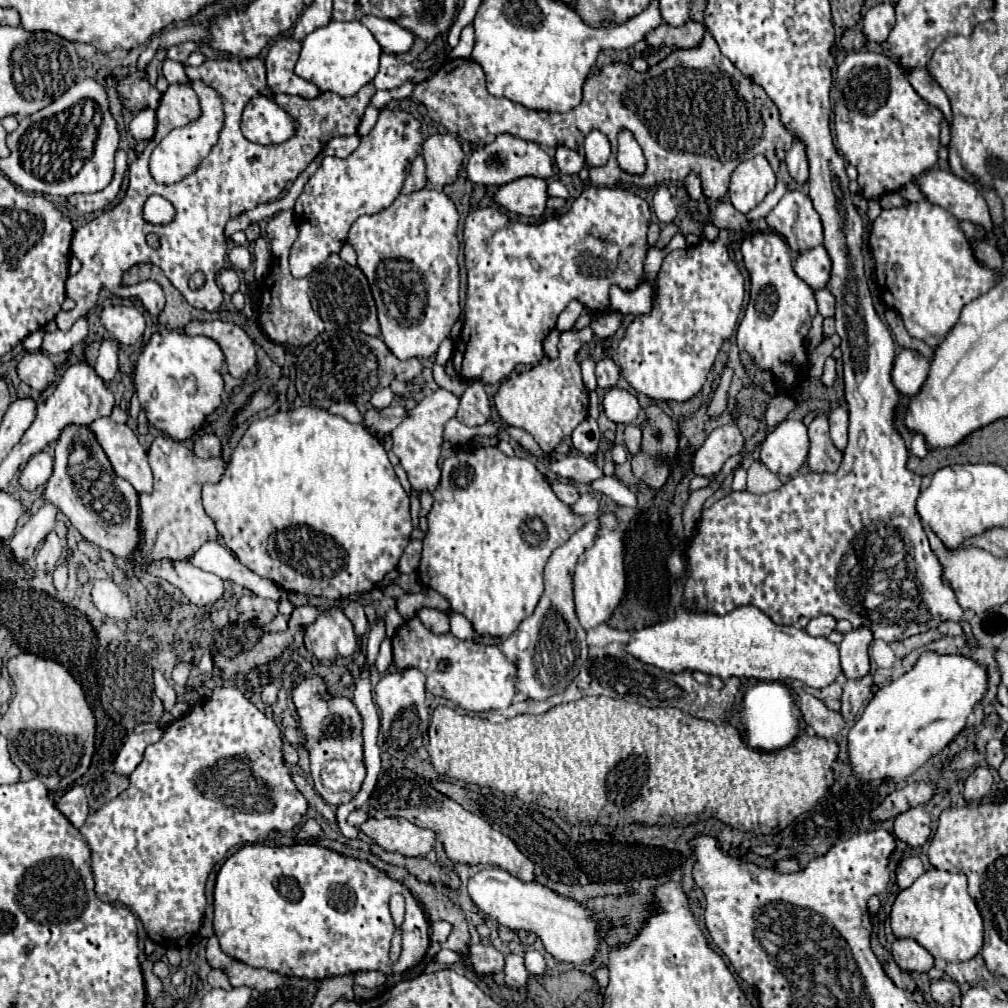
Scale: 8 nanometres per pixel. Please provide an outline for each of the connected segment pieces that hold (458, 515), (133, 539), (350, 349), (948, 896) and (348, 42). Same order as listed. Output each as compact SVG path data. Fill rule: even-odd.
M478 448L478 450L460 450L458 454L454 454L452 458L448 458L442 466L442 478L438 488L434 490L434 504L428 512L428 536L424 538L424 550L422 550L422 560L420 560L420 568L418 568L418 576L422 580L424 586L434 588L436 592L442 592L444 598L450 602L452 610L462 614L472 628L476 630L476 634L480 636L492 636L492 638L508 638L518 626L520 622L530 616L542 596L544 584L542 584L542 570L544 564L548 562L550 554L562 546L576 530L580 530L588 520L584 516L578 516L572 512L570 506L562 504L556 494L552 492L550 484L546 482L544 474L528 460L528 458L518 458L518 456L506 456L496 448Z
M66 426L56 440L54 470L44 486L44 502L56 506L84 540L128 560L140 546L138 494L124 478L116 476L108 456L88 426Z
M354 330L322 332L298 354L296 392L304 404L314 408L328 408L334 402L350 402L364 412L374 392L386 388L396 378L410 382L416 376L422 376L420 360L398 360L380 336L368 336Z
M936 868L926 870L910 888L896 896L890 922L896 938L912 938L934 958L946 962L966 962L982 948L982 916L968 894L964 874L950 874Z
M330 20L326 26L316 28L302 40L300 58L294 72L318 86L320 92L334 92L338 96L352 96L364 84L372 82L378 72L378 58L382 54L380 44L374 40L372 32L360 22L338 22Z

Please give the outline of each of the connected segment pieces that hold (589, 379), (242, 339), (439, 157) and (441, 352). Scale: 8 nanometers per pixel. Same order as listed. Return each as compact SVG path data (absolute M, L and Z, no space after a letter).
M588 358L582 362L582 378L584 378L584 384L588 390L596 390L596 376L594 376L594 362Z
M192 320L192 322L188 322L184 326L184 332L190 334L190 336L202 334L202 336L208 336L214 342L218 342L218 346L224 352L228 372L234 378L244 376L256 364L254 342L234 322L222 322L222 320L202 322L202 320Z
M434 134L424 142L422 156L426 160L426 176L434 186L454 184L464 162L460 142L452 134Z
M448 338L448 340L444 340L444 342L440 344L438 352L436 352L436 364L444 366L450 356L452 356L452 340Z

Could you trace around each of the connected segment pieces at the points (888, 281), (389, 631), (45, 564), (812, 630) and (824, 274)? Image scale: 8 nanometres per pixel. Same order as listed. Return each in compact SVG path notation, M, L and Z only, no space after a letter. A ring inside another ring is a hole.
M916 202L902 208L882 210L882 214L872 222L870 248L876 258L876 282L884 292L884 302L900 312L910 336L924 340L930 348L940 346L940 342L958 322L962 308L988 292L998 280L992 270L984 268L974 258L972 244L960 230L958 218L932 202Z
M388 608L388 610L386 610L384 621L386 625L386 635L389 638L394 636L396 628L398 628L398 626L404 622L404 620L402 620L402 616L400 616L400 614L398 614L394 608Z
M50 532L46 538L44 538L44 544L40 546L38 554L36 554L36 568L38 570L46 570L46 572L52 572L56 562L60 560L62 556L62 544L60 544L60 538L56 532Z
M818 616L812 618L804 630L810 636L828 636L834 628L836 628L836 620L832 620L832 616Z
M824 246L802 252L794 262L794 272L814 290L820 290L828 284L830 278L830 258Z

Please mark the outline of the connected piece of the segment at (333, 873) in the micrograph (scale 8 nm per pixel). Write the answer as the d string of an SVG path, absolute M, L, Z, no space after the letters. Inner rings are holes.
M244 844L236 854L232 854L220 868L218 876L216 876L216 888L214 888L214 934L220 940L222 950L230 956L236 958L252 968L266 968L284 976L296 976L296 978L308 978L308 980L324 980L324 978L332 978L332 976L342 976L348 972L360 972L360 970L380 970L384 974L402 974L408 968L416 966L426 950L428 950L428 916L424 914L422 906L416 902L416 898L410 894L408 888L404 888L400 882L388 878L384 872L376 870L372 864L356 860L356 858L348 858L342 856L330 848L322 848L316 844L294 844L294 846L266 846L266 844ZM392 894L402 894L406 900L406 914L404 914L404 922L402 922L402 952L400 958L396 962L390 960L390 940L396 932L394 920L390 916L388 910L388 900Z

